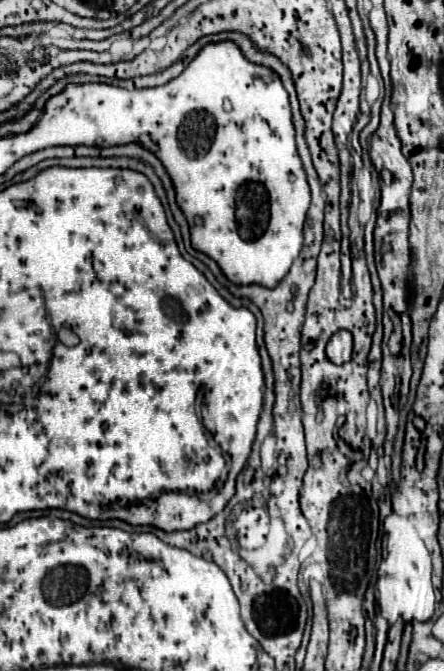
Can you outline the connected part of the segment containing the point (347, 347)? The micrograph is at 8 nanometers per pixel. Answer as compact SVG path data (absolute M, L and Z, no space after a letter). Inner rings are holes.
M337 331L327 343L327 357L335 365L341 365L341 363L349 361L351 351L353 351L353 335L349 331Z

